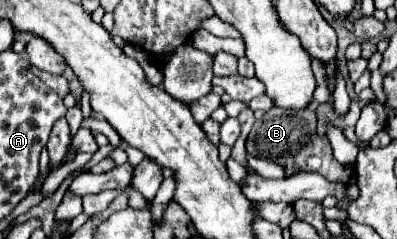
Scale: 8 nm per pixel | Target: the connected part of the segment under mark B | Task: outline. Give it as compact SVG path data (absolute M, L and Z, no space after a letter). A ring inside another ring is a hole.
M313 59L313 73L315 73L315 79L317 79L317 89L315 89L315 101L311 103L311 107L307 107L305 111L281 111L281 109L269 109L261 119L255 121L249 137L247 137L247 143L245 143L245 149L247 149L247 155L259 155L263 159L269 159L281 167L287 169L287 175L293 175L293 173L299 173L301 169L303 171L317 171L321 175L327 177L327 181L333 183L354 183L355 179L351 169L343 167L341 163L337 163L337 159L333 157L333 149L329 145L329 139L327 137L319 137L315 127L317 127L317 119L315 119L315 107L323 101L331 101L331 91L327 87L327 71L325 71L325 65L319 61L319 59Z

